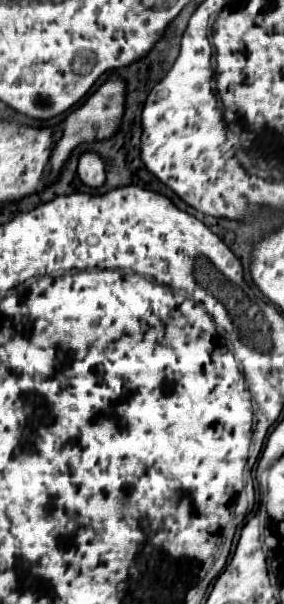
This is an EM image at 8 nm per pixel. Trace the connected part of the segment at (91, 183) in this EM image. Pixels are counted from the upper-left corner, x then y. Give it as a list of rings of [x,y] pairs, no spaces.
[[[92,151],[82,153],[80,163],[78,163],[78,175],[86,187],[90,187],[90,189],[102,187],[106,181],[106,171],[104,171],[102,159]]]

